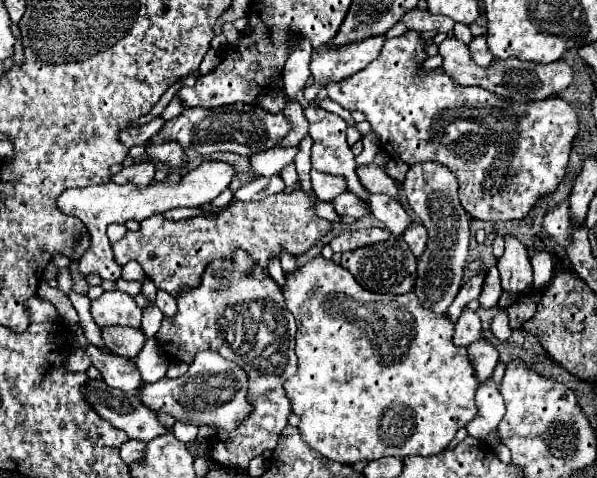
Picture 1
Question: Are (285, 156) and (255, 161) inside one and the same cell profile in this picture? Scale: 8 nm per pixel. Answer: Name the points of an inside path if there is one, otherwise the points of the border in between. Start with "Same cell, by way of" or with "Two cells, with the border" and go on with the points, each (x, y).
Same cell, by way of (270, 161)

